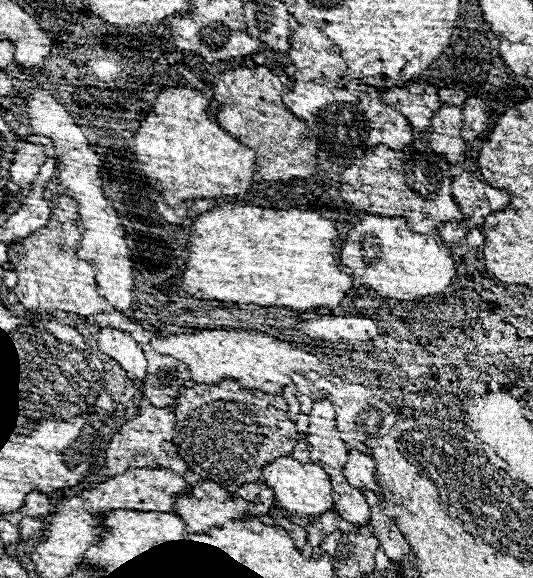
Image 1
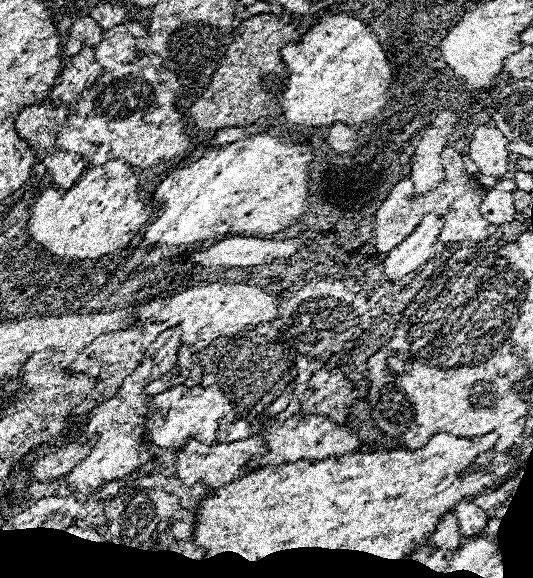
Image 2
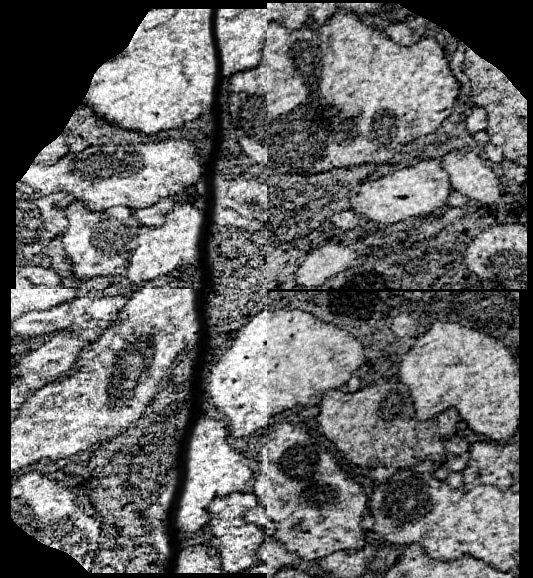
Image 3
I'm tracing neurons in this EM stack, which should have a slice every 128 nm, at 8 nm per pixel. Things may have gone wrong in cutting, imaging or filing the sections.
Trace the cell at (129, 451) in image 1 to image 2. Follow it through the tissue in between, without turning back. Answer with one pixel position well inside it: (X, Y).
(327, 393)

